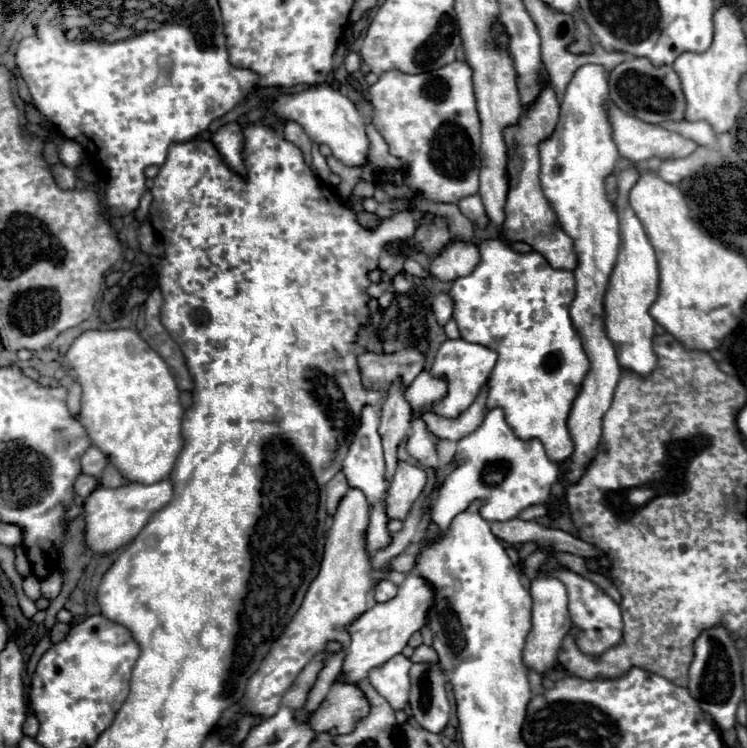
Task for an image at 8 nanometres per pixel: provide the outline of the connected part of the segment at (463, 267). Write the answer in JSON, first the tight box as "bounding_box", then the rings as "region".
{"bounding_box":[429,242,479,282],"region":[[[451,242],[439,256],[435,256],[429,264],[429,272],[441,282],[453,282],[461,276],[467,276],[477,266],[479,252],[473,242]]]}

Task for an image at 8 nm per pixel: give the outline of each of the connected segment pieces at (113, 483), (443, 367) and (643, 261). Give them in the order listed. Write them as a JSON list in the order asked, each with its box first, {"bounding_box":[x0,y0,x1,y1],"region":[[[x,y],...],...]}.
[{"bounding_box":[101,462,123,488],"region":[[[109,462],[107,468],[103,470],[103,476],[101,476],[101,486],[105,488],[117,488],[117,484],[123,484],[123,476],[117,472],[117,468]]]},{"bounding_box":[431,338,497,418],"region":[[[463,338],[445,340],[441,344],[437,356],[435,356],[431,372],[433,372],[433,376],[445,376],[447,378],[449,392],[447,392],[445,400],[441,400],[441,404],[437,404],[437,408],[433,408],[433,412],[437,412],[439,416],[449,416],[449,418],[465,412],[465,408],[469,408],[469,404],[473,404],[481,386],[487,382],[489,374],[493,372],[495,362],[497,362],[497,352],[487,348],[487,346],[473,344],[473,342],[467,342]]]},{"bounding_box":[605,160,657,376],"region":[[[621,160],[617,164],[617,180],[619,180],[619,198],[617,198],[617,214],[621,224],[621,248],[619,260],[611,272],[611,280],[605,292],[605,334],[615,344],[617,360],[623,370],[631,370],[637,376],[649,376],[657,366],[657,356],[653,352],[653,336],[655,336],[655,320],[649,314],[653,300],[657,298],[657,260],[653,246],[649,244],[641,222],[633,216],[633,210],[627,202],[629,188],[637,182],[637,170],[631,160]]]}]

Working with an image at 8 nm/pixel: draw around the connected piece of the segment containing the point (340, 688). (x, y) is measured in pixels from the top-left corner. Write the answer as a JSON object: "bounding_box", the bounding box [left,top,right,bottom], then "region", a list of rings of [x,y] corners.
{"bounding_box":[311,684,369,732],"region":[[[333,684],[311,726],[315,732],[351,732],[365,712],[369,712],[369,702],[357,684]]]}

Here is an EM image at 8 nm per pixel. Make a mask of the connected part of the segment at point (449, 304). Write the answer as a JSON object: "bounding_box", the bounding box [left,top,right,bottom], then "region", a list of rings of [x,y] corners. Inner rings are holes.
{"bounding_box":[431,292,453,326],"region":[[[441,292],[441,294],[435,296],[431,308],[433,308],[433,312],[435,312],[437,322],[443,326],[443,324],[447,324],[447,320],[449,320],[451,314],[453,314],[453,298],[451,298],[449,294]]]}

